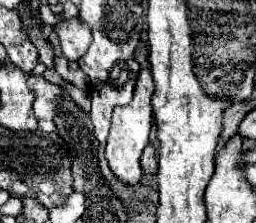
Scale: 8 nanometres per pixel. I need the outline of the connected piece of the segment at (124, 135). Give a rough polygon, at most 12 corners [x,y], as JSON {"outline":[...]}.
{"outline":[[144,44],[128,106],[112,112],[106,160],[126,186],[142,180],[154,82]]}

